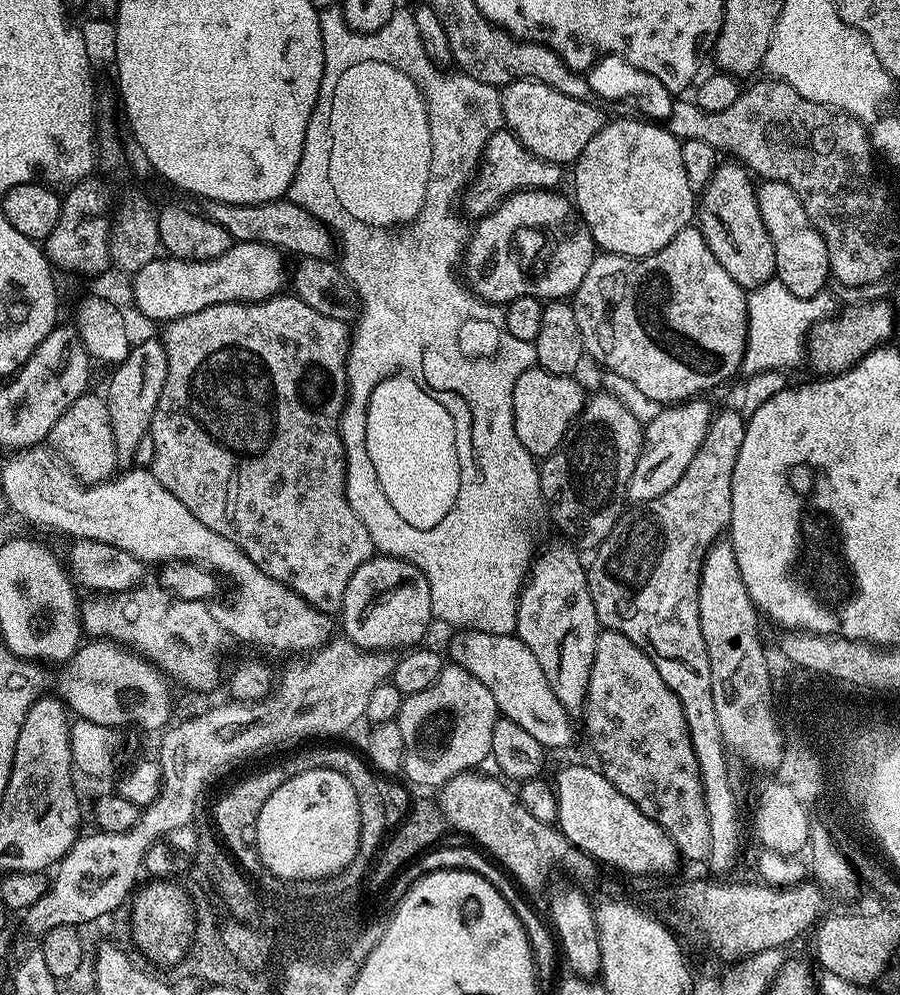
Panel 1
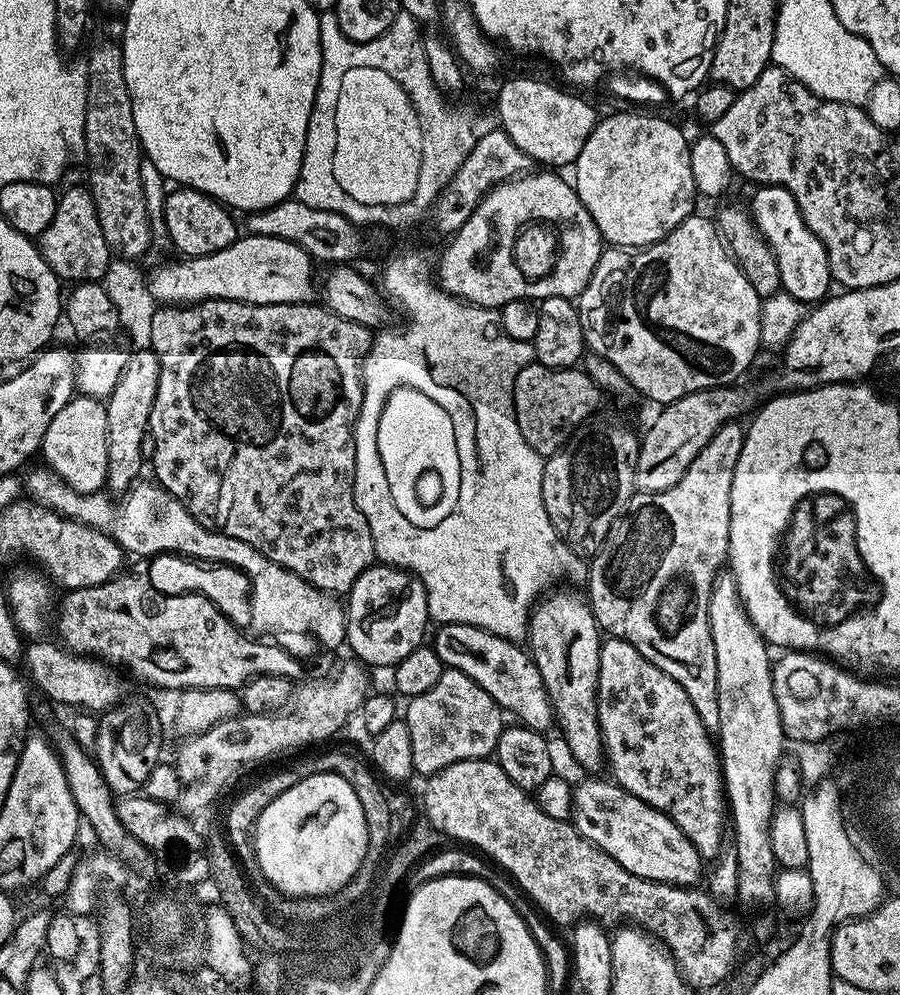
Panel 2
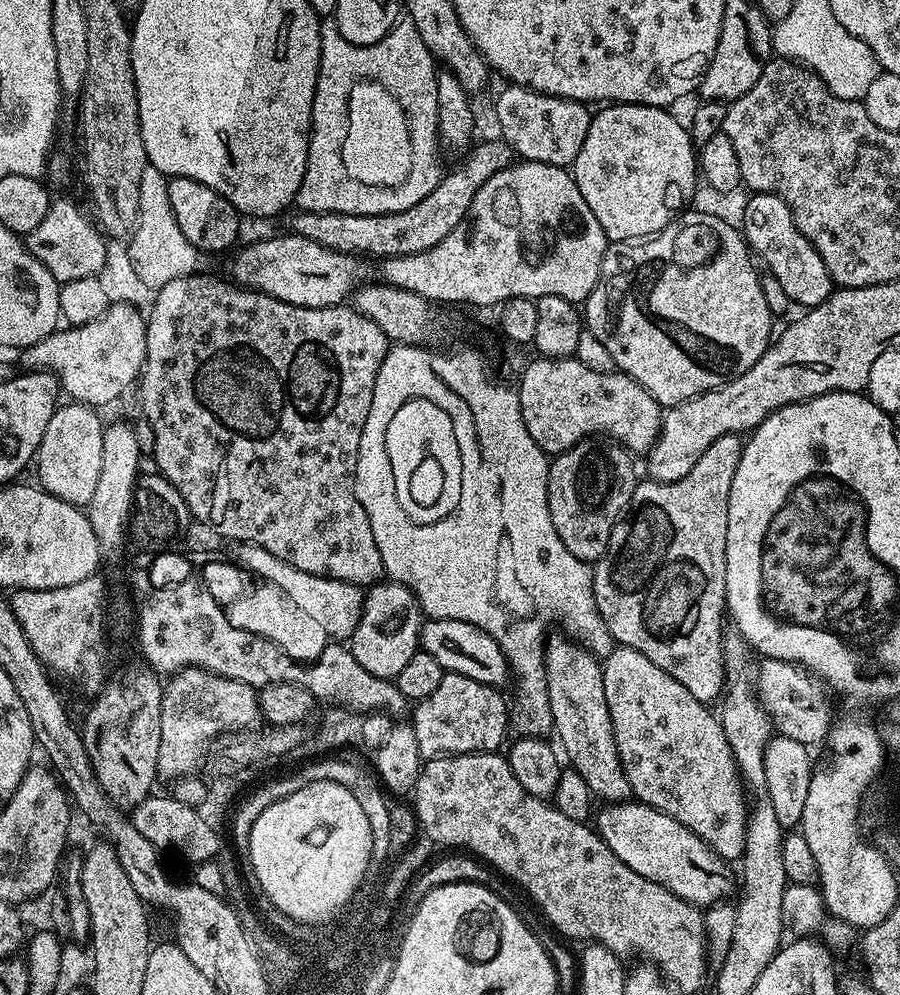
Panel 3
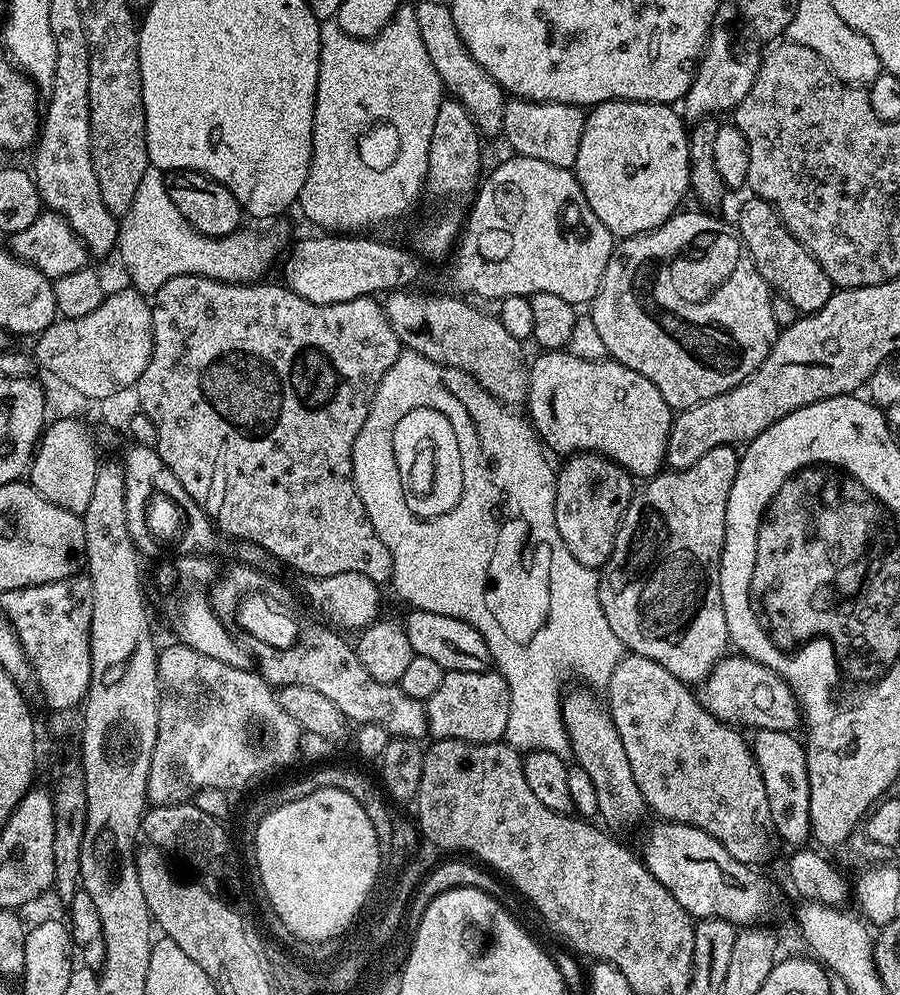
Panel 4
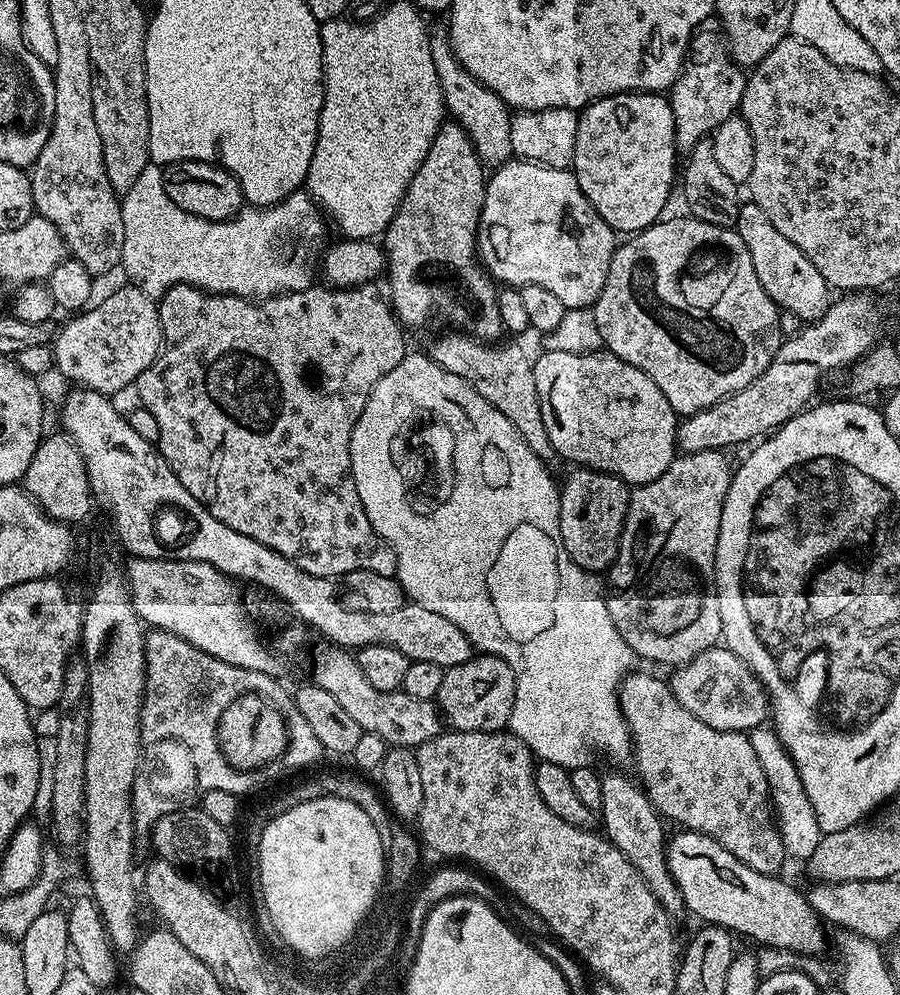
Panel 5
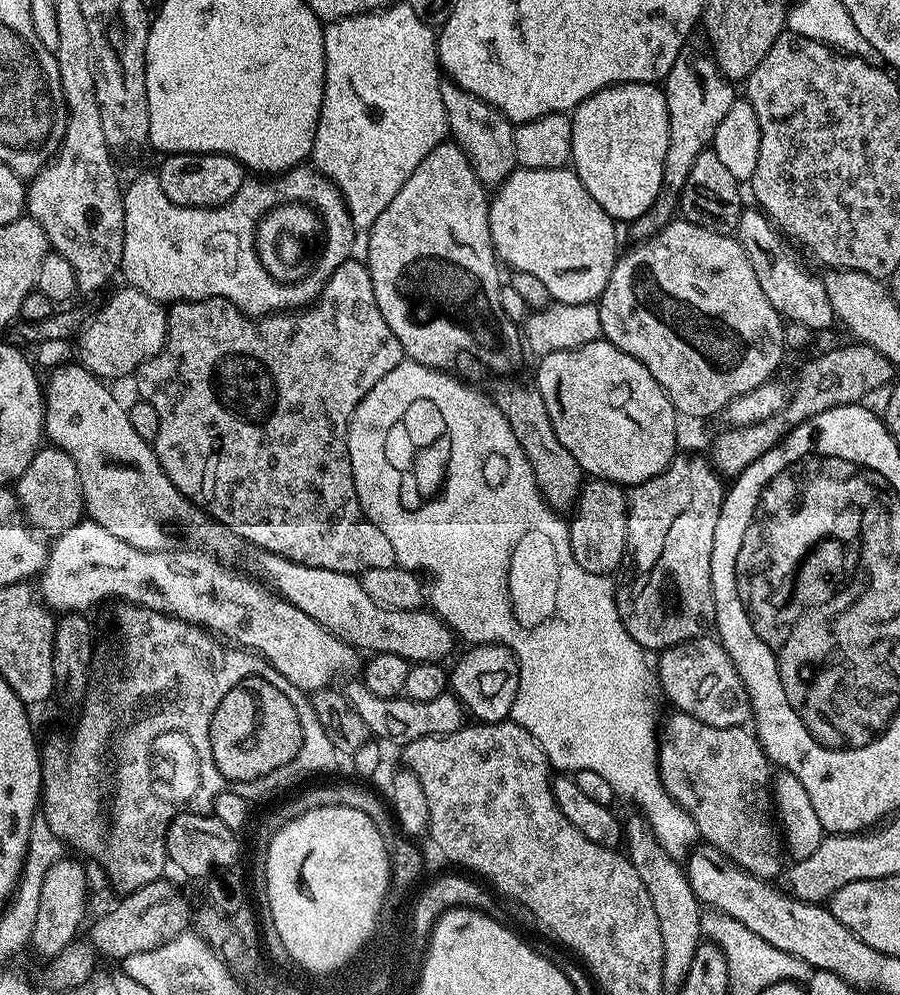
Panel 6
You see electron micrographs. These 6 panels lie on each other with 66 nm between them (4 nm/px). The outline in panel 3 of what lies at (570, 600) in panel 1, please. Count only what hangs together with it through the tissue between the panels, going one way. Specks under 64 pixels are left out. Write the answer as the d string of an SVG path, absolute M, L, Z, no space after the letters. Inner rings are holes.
M549 635L544 646L546 690L554 736L560 739L559 751L570 767L582 774L586 786L590 786L597 801L623 804L632 796L632 787L620 761L618 746L614 742L601 661L573 637L559 635Z

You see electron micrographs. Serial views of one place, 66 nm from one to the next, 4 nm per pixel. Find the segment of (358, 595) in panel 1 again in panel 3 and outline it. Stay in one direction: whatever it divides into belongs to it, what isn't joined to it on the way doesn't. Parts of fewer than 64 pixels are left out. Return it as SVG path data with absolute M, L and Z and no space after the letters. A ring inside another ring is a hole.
M381 579L365 591L360 621L350 641L354 658L370 674L395 681L420 648L421 623L420 603L415 594L397 580Z

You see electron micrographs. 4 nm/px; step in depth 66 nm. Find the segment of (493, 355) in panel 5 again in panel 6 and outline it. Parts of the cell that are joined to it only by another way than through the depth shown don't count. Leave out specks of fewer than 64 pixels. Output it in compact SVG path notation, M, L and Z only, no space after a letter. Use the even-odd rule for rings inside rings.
M516 378L501 379L504 381L497 386L496 393L491 393L490 399L498 406L498 410L502 410L506 422L510 422L510 430L514 430L514 438L518 438L518 446L522 446L522 454L526 454L534 470L534 478L538 482L544 501L558 514L571 513L576 507L580 489L586 483L586 473L578 466L574 454L570 454L570 450L566 450L566 446L558 442L558 434L554 434L554 426L550 422L550 414L546 414L546 402L542 402L542 394L531 383L519 384L518 381L512 379Z

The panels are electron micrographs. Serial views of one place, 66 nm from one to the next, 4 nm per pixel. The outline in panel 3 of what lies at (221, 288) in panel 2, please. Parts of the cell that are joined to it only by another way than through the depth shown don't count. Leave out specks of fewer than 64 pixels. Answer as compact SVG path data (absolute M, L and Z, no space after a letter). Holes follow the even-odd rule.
M295 234L288 236L272 236L269 240L260 240L257 244L248 244L232 260L231 279L237 285L251 288L253 292L265 292L267 296L278 298L282 302L290 302L294 306L307 308L335 308L343 305L344 300L353 295L369 279L367 259L351 252L330 250L310 238L302 238Z

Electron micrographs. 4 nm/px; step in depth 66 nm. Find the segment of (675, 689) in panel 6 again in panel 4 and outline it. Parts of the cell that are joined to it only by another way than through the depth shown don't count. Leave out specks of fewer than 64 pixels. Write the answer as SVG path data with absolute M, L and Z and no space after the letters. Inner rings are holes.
M725 655L706 679L700 681L694 693L700 705L724 724L745 724L749 730L765 728L791 733L795 733L802 724L800 706L789 684L774 674L774 670L754 662L749 656Z

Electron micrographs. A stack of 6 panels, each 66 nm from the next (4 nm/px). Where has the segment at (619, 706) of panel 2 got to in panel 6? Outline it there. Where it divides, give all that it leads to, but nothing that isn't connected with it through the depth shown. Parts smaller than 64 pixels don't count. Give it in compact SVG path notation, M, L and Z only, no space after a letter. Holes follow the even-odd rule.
M673 711L671 715L665 724L663 721L658 736L662 786L670 798L674 798L674 802L678 802L678 806L682 806L682 810L694 818L694 826L703 843L716 848L723 856L759 880L775 881L786 867L786 856L782 851L782 836L774 819L773 789L770 787L774 776L772 772L768 773L770 761L763 746L747 727L706 726L706 722L698 722L698 718L684 712Z

